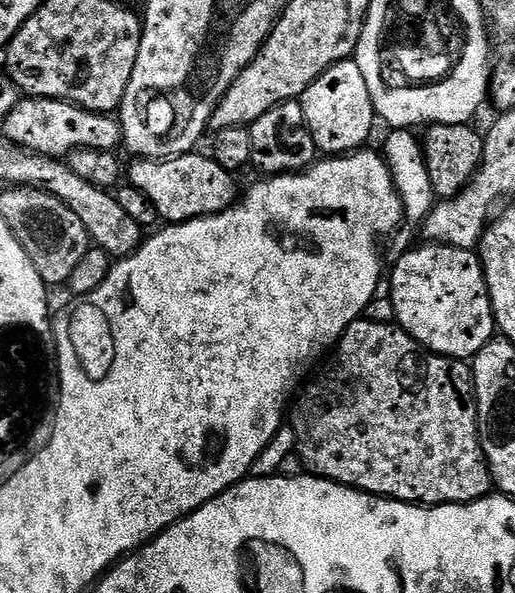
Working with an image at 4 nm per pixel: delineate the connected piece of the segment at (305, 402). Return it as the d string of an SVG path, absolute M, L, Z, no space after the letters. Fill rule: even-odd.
M366 319L354 321L343 332L330 357L331 362L328 363L327 370L311 386L308 384L298 394L289 413L290 428L295 430L297 452L304 466L314 476L324 477L327 481L336 481L339 485L348 485L351 489L360 489L362 493L376 493L379 497L390 497L393 501L408 501L411 505L428 507L432 505L468 505L470 501L480 501L492 492L493 482L491 469L487 466L487 450L479 438L475 375L472 366L466 360L432 353L424 345L414 341L407 332L399 328L398 324L382 325Z

